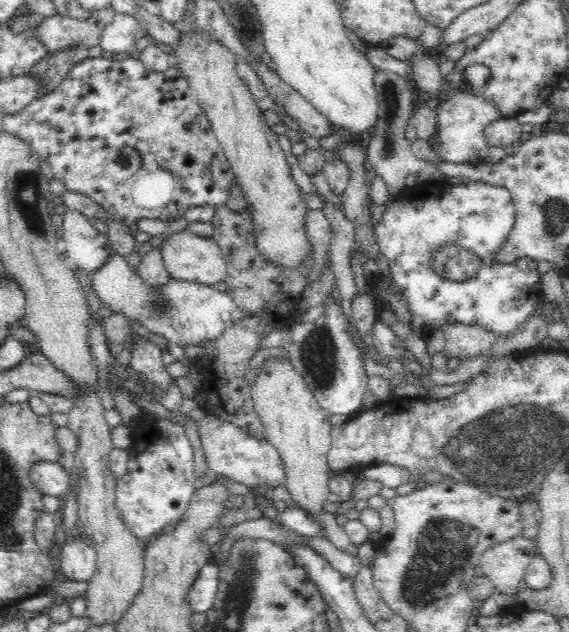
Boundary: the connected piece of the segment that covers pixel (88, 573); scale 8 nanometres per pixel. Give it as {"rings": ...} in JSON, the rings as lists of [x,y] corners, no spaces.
{"rings":[[[78,536],[59,547],[59,560],[64,579],[88,581],[94,575],[97,557],[89,542]]]}

